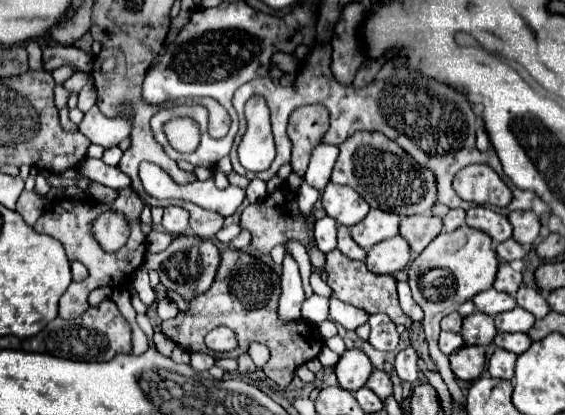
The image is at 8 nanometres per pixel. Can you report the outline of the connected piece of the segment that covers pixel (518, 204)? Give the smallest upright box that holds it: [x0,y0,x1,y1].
[232,45,536,215]

